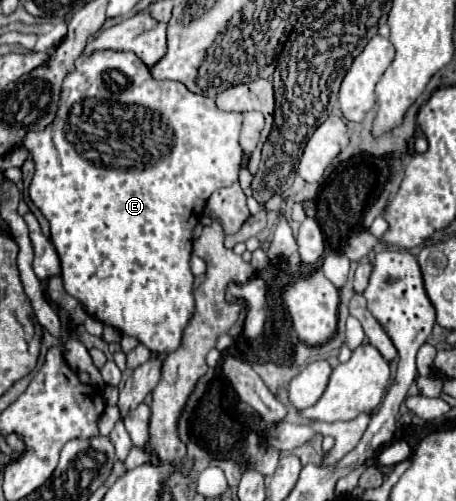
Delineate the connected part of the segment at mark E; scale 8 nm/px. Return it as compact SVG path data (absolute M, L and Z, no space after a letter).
M95 51L87 59L79 59L75 71L65 77L59 111L55 121L43 133L27 133L21 147L25 147L35 161L35 175L31 181L29 197L45 215L51 225L51 241L61 259L61 277L65 291L75 297L85 311L99 319L105 325L115 327L121 335L135 337L149 351L175 351L179 347L183 329L195 311L193 301L193 273L189 269L191 257L191 231L203 215L203 207L209 195L221 187L229 187L239 177L241 149L239 149L239 131L241 131L241 113L227 113L215 105L215 99L191 93L179 81L157 81L151 77L151 71L143 61L131 51Z

